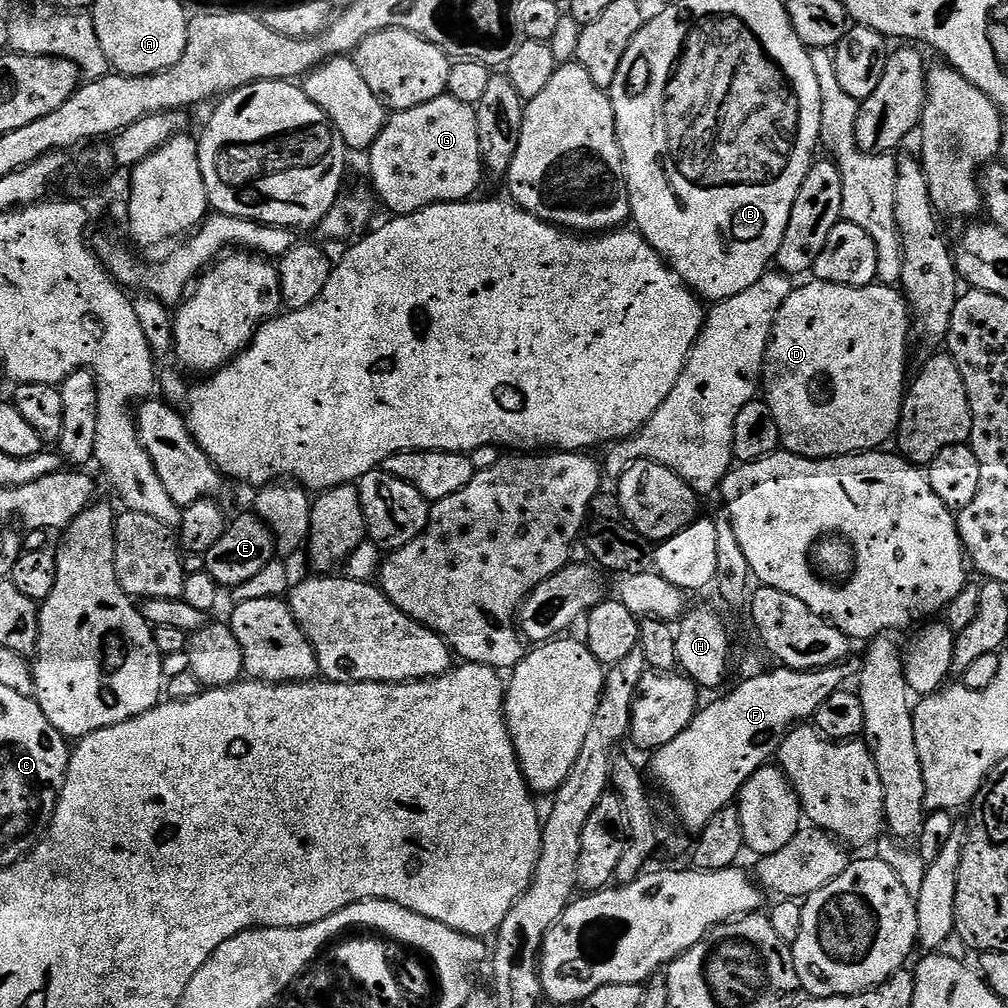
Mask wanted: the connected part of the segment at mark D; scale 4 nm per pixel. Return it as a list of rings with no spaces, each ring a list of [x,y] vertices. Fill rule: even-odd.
[[[819,282],[811,283],[812,284],[804,284],[801,286],[801,288],[800,285],[793,287],[790,298],[786,298],[786,302],[782,302],[782,306],[778,310],[778,314],[772,323],[772,337],[768,343],[766,358],[764,359],[764,370],[762,373],[762,392],[766,397],[766,402],[770,406],[770,410],[774,414],[774,422],[778,422],[781,445],[783,445],[787,451],[792,452],[795,456],[805,456],[807,460],[831,460],[833,456],[851,456],[853,454],[871,452],[873,450],[879,449],[881,446],[887,445],[884,444],[887,442],[887,440],[889,443],[889,441],[895,437],[896,430],[900,427],[900,411],[904,405],[904,393],[906,391],[906,385],[910,380],[910,372],[908,376],[908,339],[913,339],[914,325],[912,323],[911,315],[908,311],[908,302],[904,299],[904,294],[900,291],[899,287],[890,284],[882,284],[877,282],[871,284],[870,286],[855,288],[854,286],[838,286],[837,284],[821,284]]]

